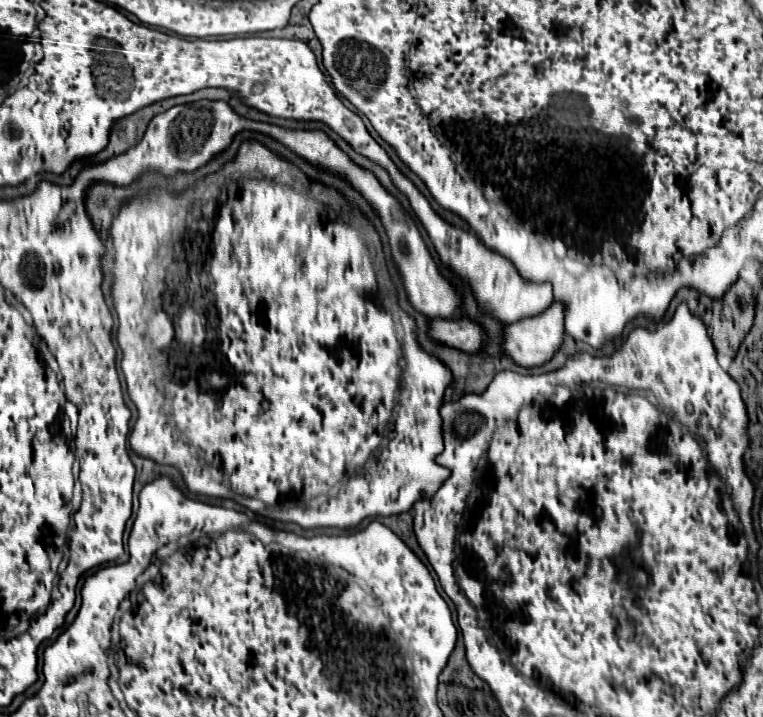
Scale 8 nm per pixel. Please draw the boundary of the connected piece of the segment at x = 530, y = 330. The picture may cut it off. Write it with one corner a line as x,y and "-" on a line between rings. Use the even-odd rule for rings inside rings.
554,303
544,315
534,317
534,319
522,319
512,325
506,325
504,337
502,337
502,351
506,357
510,357
516,365
520,367
534,367
542,365
556,353
560,343
564,341
564,307
560,303

